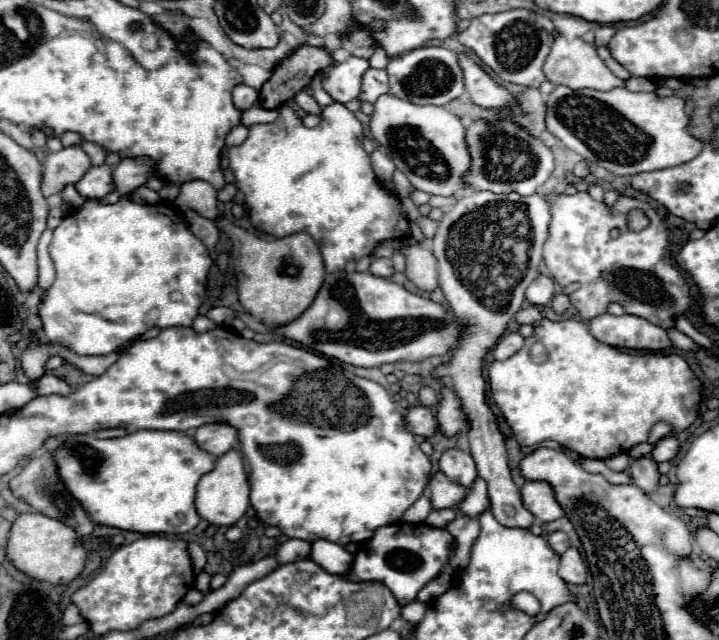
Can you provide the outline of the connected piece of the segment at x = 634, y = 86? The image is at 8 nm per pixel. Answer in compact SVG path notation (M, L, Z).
M631 77L631 79L627 79L627 89L629 89L629 91L655 91L657 85L655 85L651 79Z

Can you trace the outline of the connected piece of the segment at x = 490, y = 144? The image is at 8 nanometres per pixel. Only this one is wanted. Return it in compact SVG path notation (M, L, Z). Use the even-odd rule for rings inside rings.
M475 121L473 125L469 125L465 139L473 159L471 173L467 175L469 187L493 193L517 191L519 195L533 195L553 171L553 153L539 139L531 137L523 127L515 125L513 121ZM507 139L515 139L515 147L507 145Z

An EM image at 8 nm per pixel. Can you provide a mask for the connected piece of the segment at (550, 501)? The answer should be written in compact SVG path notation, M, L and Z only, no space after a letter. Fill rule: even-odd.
M527 481L521 487L521 497L525 507L543 523L565 517L561 505L555 501L555 493L551 493L551 485L545 481Z

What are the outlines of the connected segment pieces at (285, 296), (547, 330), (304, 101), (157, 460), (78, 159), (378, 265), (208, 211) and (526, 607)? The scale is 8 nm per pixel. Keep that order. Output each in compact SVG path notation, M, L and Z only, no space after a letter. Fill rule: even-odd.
M217 219L217 225L227 233L233 245L233 271L237 277L237 293L243 309L257 317L267 327L283 327L297 317L313 303L323 279L325 267L319 253L319 247L307 233L295 233L283 239L265 241L241 227L235 227L227 219ZM237 241L237 253L235 253Z
M541 319L533 323L533 335L521 351L505 361L489 365L489 387L495 405L501 409L519 445L531 447L543 441L557 441L587 459L607 459L647 441L653 423L665 421L673 431L683 431L699 415L703 385L681 355L625 353L597 341L585 321Z
M301 91L301 93L297 93L293 99L297 101L297 105L299 105L305 113L309 113L309 115L319 115L319 113L321 113L321 105L319 105L309 93Z
M135 431L121 439L99 439L95 433L67 435L63 437L63 445L53 451L53 457L55 465L59 465L63 485L75 493L75 499L83 505L83 509L87 509L93 523L143 535L181 535L197 527L201 519L195 509L195 493L199 479L213 469L213 459L185 433Z
M73 145L63 147L61 151L55 153L47 153L41 159L41 165L43 165L41 191L45 197L51 197L55 193L61 193L67 185L77 183L91 167L91 161L79 145Z
M373 259L369 271L371 271L373 275L377 275L377 277L391 277L391 275L395 273L391 259Z
M189 181L181 185L181 193L177 197L179 209L193 209L203 217L217 219L217 191L207 181Z
M517 593L513 597L513 603L515 603L515 607L519 607L521 611L525 611L529 615L535 615L539 611L539 601L531 593Z

